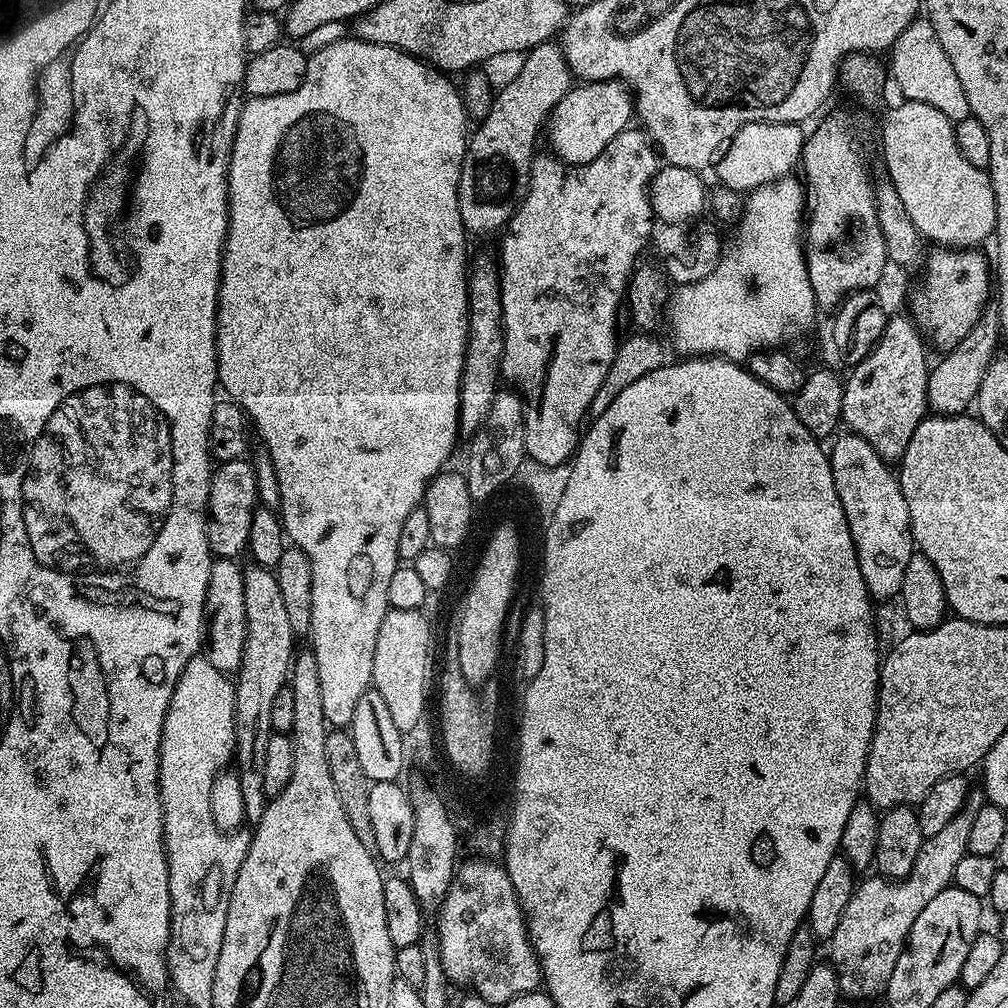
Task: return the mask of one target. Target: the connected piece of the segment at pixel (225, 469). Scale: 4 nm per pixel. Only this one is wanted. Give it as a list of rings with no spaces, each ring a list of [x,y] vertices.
[[[251,459],[226,460],[215,465],[208,495],[208,545],[216,558],[236,558],[248,547],[250,518],[258,507],[258,482]]]

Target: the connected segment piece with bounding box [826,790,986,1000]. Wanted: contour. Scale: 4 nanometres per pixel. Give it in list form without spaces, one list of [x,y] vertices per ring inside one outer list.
[[[969,791],[964,809],[950,818],[948,825],[938,830],[938,834],[924,837],[914,858],[914,866],[904,879],[889,880],[872,874],[869,880],[861,884],[859,881],[853,887],[850,902],[846,910],[842,910],[838,926],[834,926],[834,934],[826,940],[827,959],[836,969],[841,993],[847,999],[849,996],[852,1000],[868,1000],[887,989],[890,974],[894,974],[894,962],[898,962],[902,954],[904,942],[914,926],[914,918],[922,914],[922,906],[928,905],[930,898],[938,898],[938,894],[952,884],[958,861],[969,851],[970,826],[974,822],[974,814],[978,814],[985,803],[983,791]]]

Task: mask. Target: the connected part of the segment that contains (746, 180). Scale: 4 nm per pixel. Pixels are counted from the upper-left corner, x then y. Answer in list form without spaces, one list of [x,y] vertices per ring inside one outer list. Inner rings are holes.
[[[754,122],[744,124],[736,132],[735,138],[728,141],[715,165],[714,172],[720,175],[719,183],[739,194],[747,194],[753,188],[763,184],[772,184],[775,180],[780,180],[783,176],[789,175],[793,171],[792,167],[801,163],[804,154],[804,142],[806,132],[800,124],[771,124],[770,122]]]

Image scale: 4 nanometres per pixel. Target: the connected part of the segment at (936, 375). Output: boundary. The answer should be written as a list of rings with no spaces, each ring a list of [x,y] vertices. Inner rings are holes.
[[[994,304],[985,305],[970,333],[962,338],[958,346],[949,349],[937,365],[935,363],[931,367],[927,380],[927,402],[935,415],[957,416],[971,409],[981,388],[982,378],[997,355],[996,346],[1001,334],[1000,312]]]

